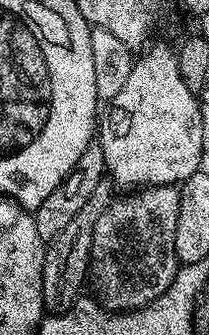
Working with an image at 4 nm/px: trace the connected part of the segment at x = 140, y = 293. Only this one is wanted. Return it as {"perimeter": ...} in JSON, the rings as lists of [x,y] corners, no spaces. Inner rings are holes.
{"perimeter":[[[177,185],[173,186],[143,186],[135,189],[133,192],[126,192],[121,196],[115,197],[109,204],[108,208],[104,208],[104,212],[100,212],[100,220],[96,220],[96,228],[92,232],[92,252],[90,253],[90,272],[88,275],[88,286],[92,291],[93,297],[103,310],[111,312],[125,312],[127,310],[139,310],[141,306],[147,306],[152,300],[156,300],[156,296],[160,296],[172,284],[172,280],[176,276],[179,268],[179,260],[176,256],[176,220],[180,216],[180,190]]]}

